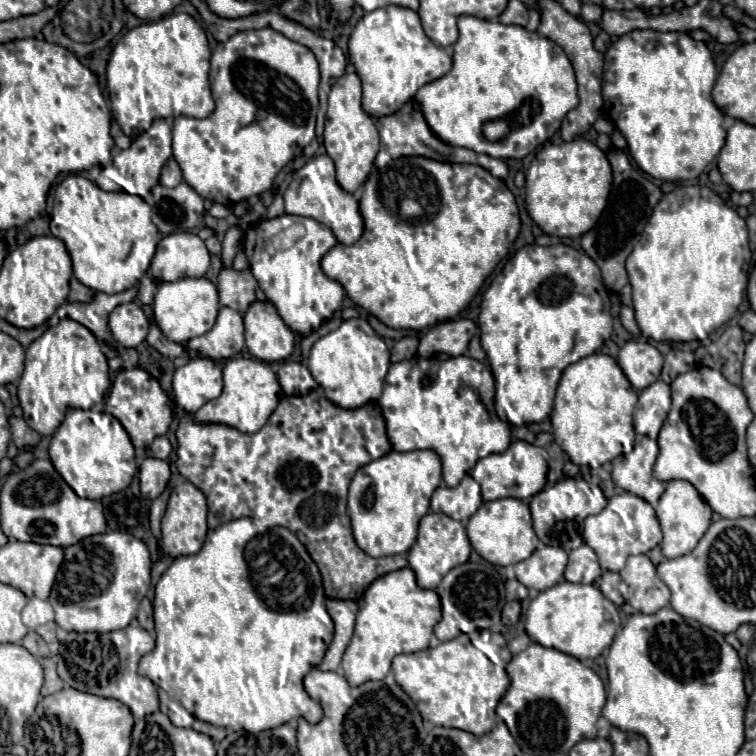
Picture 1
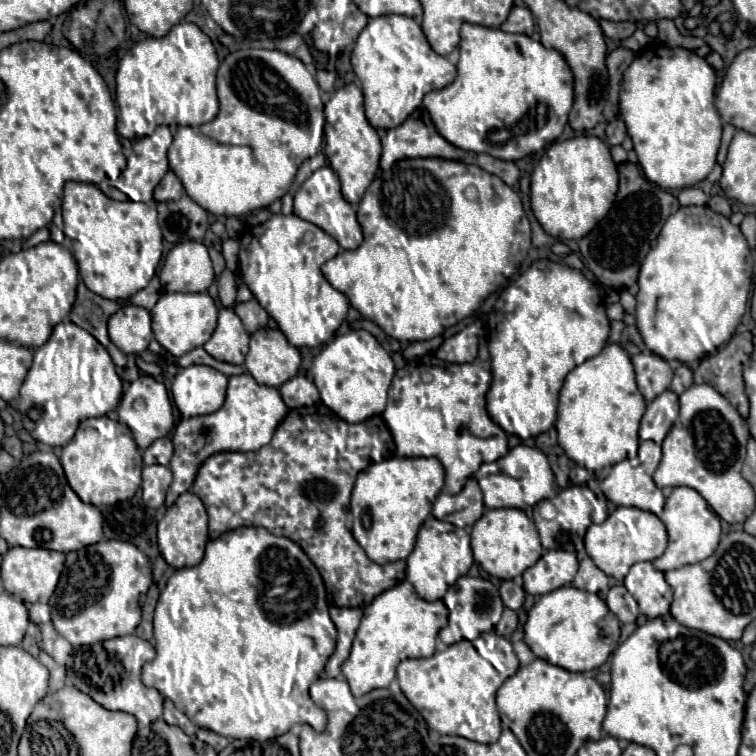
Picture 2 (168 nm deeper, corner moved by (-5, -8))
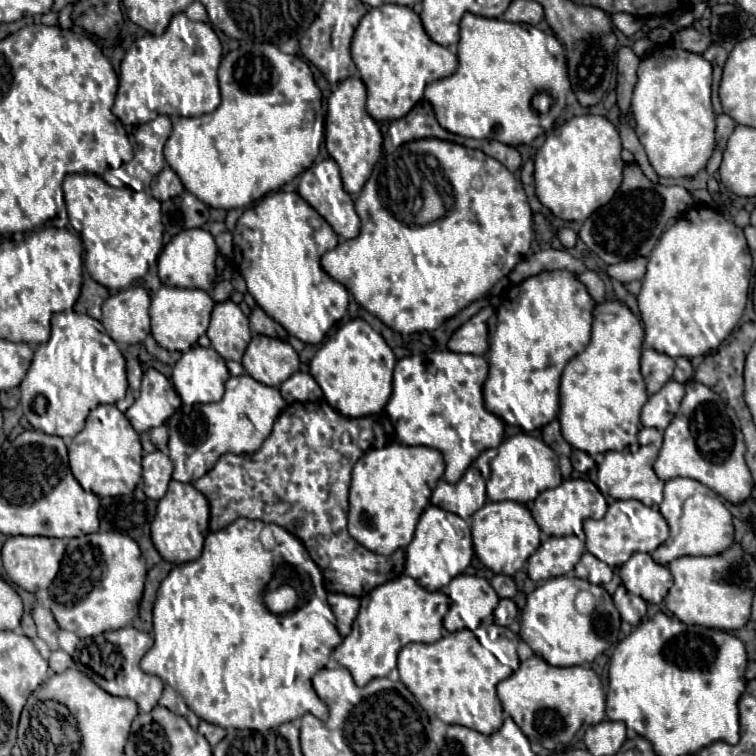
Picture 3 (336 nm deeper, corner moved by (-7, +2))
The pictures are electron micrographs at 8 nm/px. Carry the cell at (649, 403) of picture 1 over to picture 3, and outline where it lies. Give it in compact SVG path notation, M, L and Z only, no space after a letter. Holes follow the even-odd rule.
M669 380L659 392L649 396L647 404L641 410L641 424L653 426L659 432L663 432L669 426L671 418L677 414L683 396L685 396L683 384Z

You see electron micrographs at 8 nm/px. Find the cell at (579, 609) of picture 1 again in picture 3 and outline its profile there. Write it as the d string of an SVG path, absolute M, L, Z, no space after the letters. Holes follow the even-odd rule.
M559 576L537 586L529 596L521 614L521 640L529 644L535 656L543 658L551 666L579 666L583 662L593 662L611 644L617 642L621 618L613 606L611 596L605 588L593 586L587 580L575 576ZM579 590L589 590L597 598L597 608L593 614L583 616L575 610L575 596Z

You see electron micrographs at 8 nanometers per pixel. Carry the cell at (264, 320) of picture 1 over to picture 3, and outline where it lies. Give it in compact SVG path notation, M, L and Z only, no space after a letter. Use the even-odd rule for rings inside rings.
M253 336L253 340L249 342L249 346L245 350L241 364L251 378L255 378L257 382L261 382L265 386L277 388L281 382L285 382L291 374L295 374L299 370L299 356L291 348L289 342L279 342L277 338L267 338L267 336Z

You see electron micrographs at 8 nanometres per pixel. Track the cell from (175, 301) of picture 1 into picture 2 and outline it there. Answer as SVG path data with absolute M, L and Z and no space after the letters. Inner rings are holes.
M165 292L151 310L153 334L159 344L173 356L183 356L197 346L203 346L217 328L219 308L207 292Z

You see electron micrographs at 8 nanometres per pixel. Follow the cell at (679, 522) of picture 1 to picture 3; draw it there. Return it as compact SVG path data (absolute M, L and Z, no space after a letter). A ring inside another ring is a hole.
M673 478L665 482L663 502L659 504L663 518L669 524L669 538L651 556L657 564L667 566L679 556L717 556L733 544L733 516L723 506L719 496L691 478Z

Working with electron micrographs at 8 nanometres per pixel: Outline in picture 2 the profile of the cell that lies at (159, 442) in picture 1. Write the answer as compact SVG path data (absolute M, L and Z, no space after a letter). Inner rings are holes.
M169 438L155 440L147 450L143 450L145 464L163 464L163 466L169 466L171 456L173 456L173 442Z

